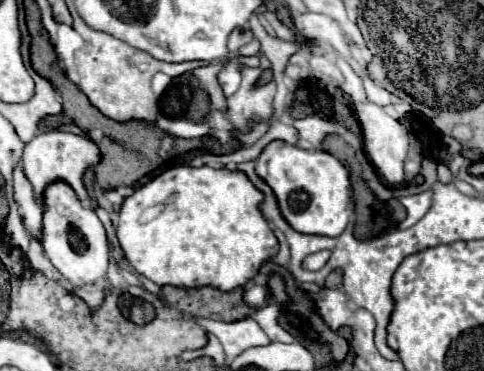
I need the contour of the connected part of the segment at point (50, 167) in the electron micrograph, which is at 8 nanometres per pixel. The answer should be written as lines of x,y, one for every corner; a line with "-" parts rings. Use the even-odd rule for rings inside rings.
49,131
49,133
37,135
33,141
29,141
29,145
25,145
23,173
31,181
35,193
37,193
39,205
43,205
45,189
55,181
63,181
63,183
71,185
71,189
75,189
75,195
81,201
87,201
87,191
83,187
81,177
83,177
85,169
97,165
99,159
101,159
101,153
99,153
97,145
91,143
87,137
79,137
79,135
73,135
73,133
61,133
61,131

